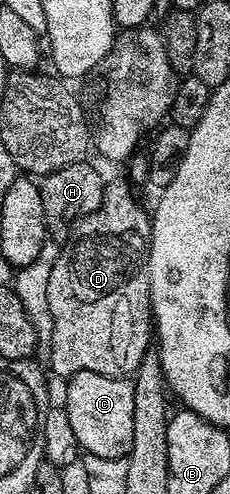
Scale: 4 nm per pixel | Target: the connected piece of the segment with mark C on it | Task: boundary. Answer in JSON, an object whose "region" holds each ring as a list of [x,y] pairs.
{"region":[[[78,372],[67,381],[67,424],[70,435],[86,455],[122,460],[131,454],[133,446],[133,390],[134,383],[121,376],[106,376],[92,372]]]}

